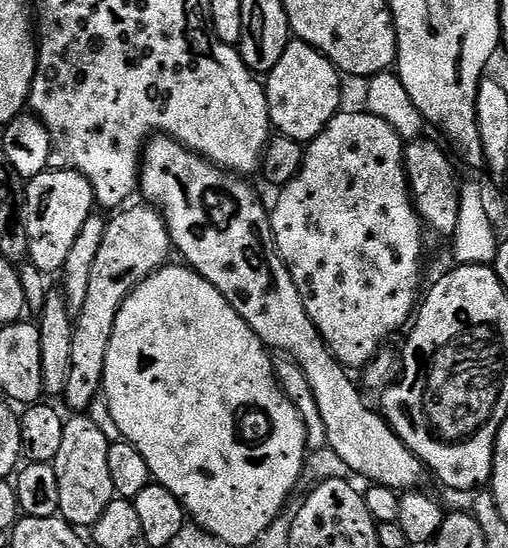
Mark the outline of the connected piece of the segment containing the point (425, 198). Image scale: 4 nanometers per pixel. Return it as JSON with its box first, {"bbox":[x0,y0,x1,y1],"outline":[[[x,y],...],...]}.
{"bbox":[404,140,461,239],"outline":[[[424,140],[410,141],[404,146],[404,171],[408,177],[408,191],[412,195],[416,214],[426,226],[427,232],[437,233],[448,239],[458,223],[461,182],[456,181],[457,166],[453,158],[447,152],[444,154],[434,142]]]}

